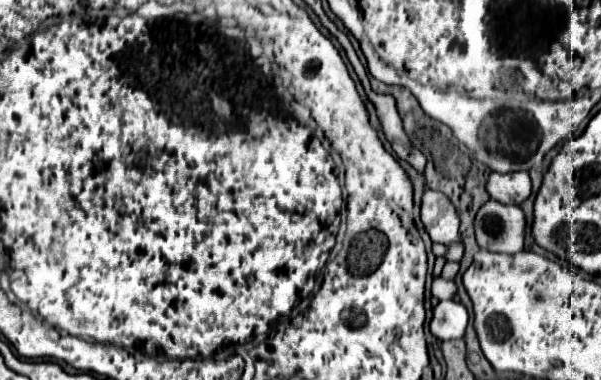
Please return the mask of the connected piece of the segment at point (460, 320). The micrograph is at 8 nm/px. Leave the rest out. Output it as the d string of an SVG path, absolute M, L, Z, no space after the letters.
M443 300L435 306L429 328L439 340L457 340L465 338L467 324L469 324L467 308L461 302Z

